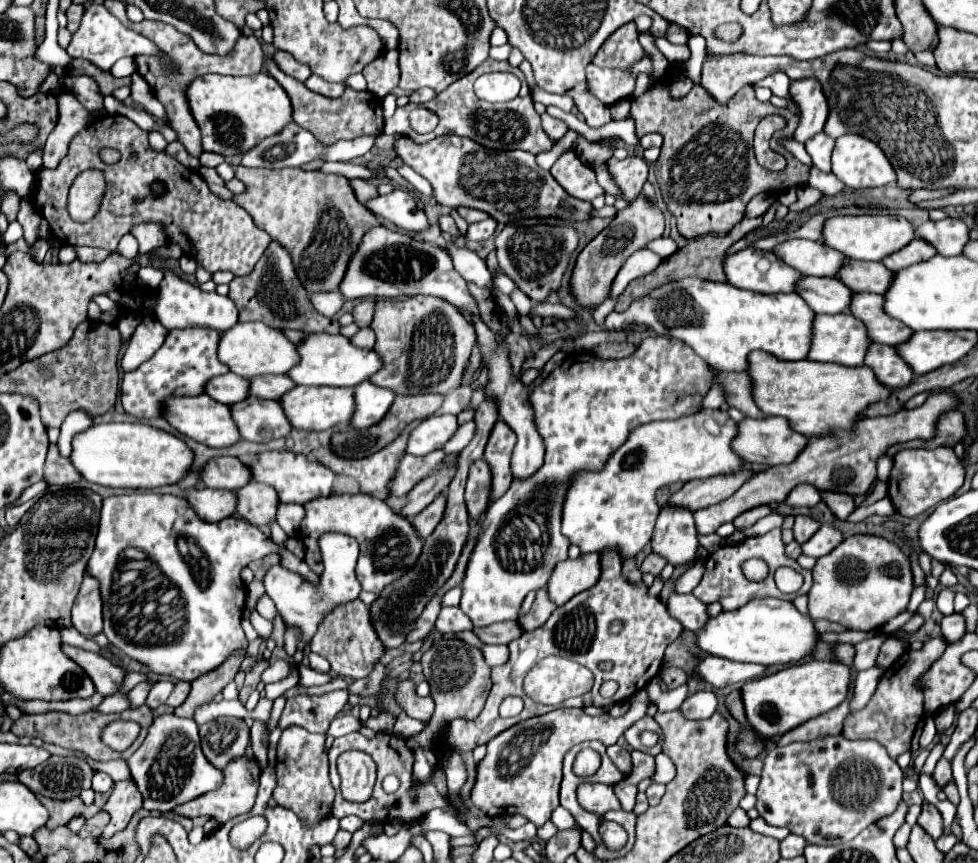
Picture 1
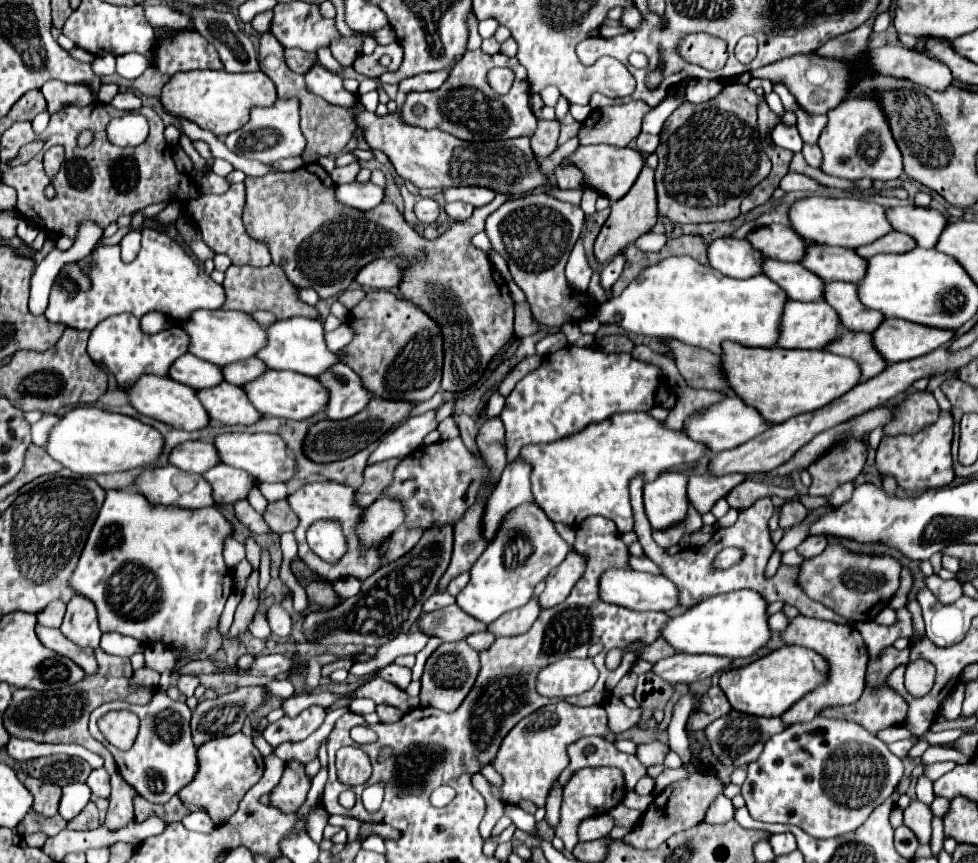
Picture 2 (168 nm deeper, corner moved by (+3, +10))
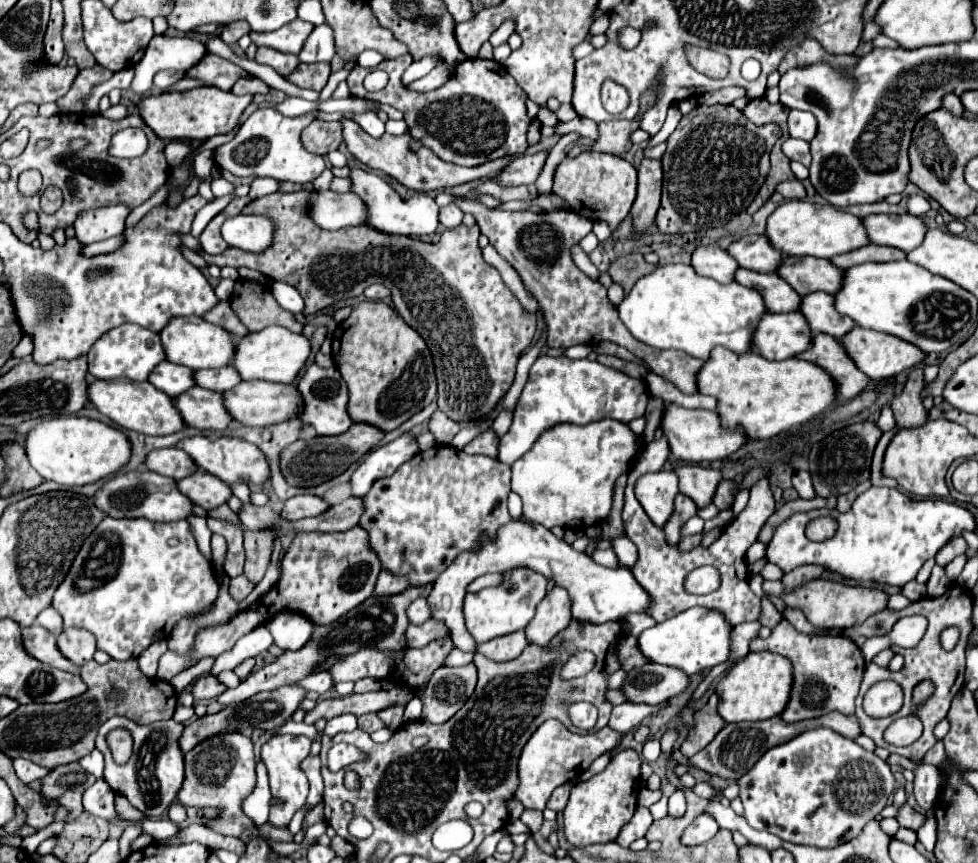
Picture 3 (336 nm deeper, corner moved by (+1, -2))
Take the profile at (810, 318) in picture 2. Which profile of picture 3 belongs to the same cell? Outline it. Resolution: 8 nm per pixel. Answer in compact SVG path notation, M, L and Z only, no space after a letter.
M767 312L753 336L753 348L767 360L795 358L813 344L813 332L801 312L771 314Z

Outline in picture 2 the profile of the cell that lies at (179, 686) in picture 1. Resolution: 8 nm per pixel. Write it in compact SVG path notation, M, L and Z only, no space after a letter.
M183 674L181 678L179 678L179 690L185 694L185 696L193 696L193 692L195 692L195 688L199 686L199 678L197 676L187 676L187 674Z

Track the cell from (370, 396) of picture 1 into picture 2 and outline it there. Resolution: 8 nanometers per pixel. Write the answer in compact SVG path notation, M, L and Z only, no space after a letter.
M333 364L321 376L317 376L317 380L329 392L325 414L331 420L351 418L371 400L371 394L363 388L361 380L355 376L355 372L351 372L351 368L347 368L347 364Z

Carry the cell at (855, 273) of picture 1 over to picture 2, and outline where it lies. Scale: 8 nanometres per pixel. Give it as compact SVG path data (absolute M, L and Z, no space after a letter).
M807 244L801 266L825 282L841 280L857 284L867 270L863 258L849 248L827 248L821 244Z

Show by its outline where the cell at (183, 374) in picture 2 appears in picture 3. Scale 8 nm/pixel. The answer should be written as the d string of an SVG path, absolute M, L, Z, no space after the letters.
M171 362L159 364L151 372L149 382L153 386L157 386L159 390L163 390L165 394L169 394L171 398L177 398L179 394L183 394L189 388L195 388L197 386L197 382L193 380L193 370L183 368L179 364L171 364Z

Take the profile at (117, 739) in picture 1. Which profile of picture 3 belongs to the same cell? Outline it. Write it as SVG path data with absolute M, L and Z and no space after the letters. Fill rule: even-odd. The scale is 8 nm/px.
M113 716L99 728L95 746L105 756L105 776L103 776L105 782L113 788L113 792L123 794L137 810L145 812L151 818L163 816L169 810L169 806L177 798L177 792L185 780L185 756L179 746L183 728L185 728L185 724L175 722L173 718L163 720L163 722L153 722L153 724L137 724L125 716ZM117 726L127 728L135 740L133 756L125 766L115 764L115 760L111 758L111 752L105 744L105 734Z

